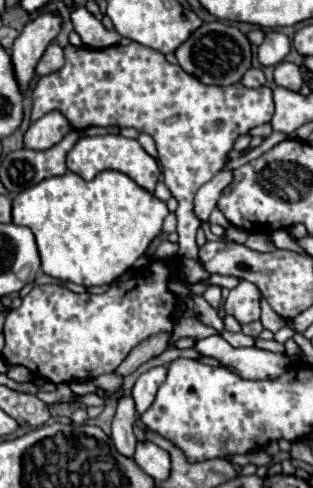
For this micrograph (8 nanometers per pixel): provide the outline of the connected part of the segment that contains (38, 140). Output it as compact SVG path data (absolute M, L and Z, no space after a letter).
M49 112L29 126L23 136L23 146L31 150L47 150L63 140L69 130L71 126L61 112Z

